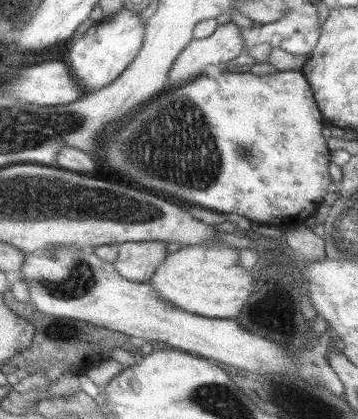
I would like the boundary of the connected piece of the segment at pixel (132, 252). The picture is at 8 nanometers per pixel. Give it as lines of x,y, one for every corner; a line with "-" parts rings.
155,240
118,244
118,256
112,264
129,281
149,282
168,256
167,244

